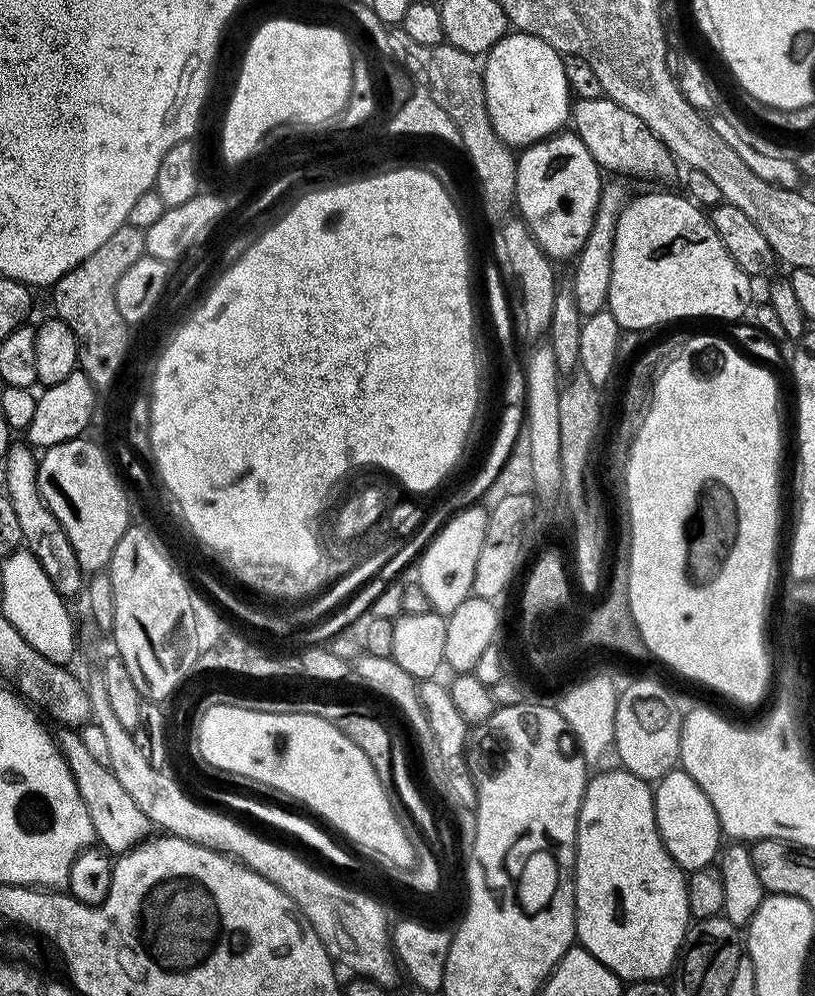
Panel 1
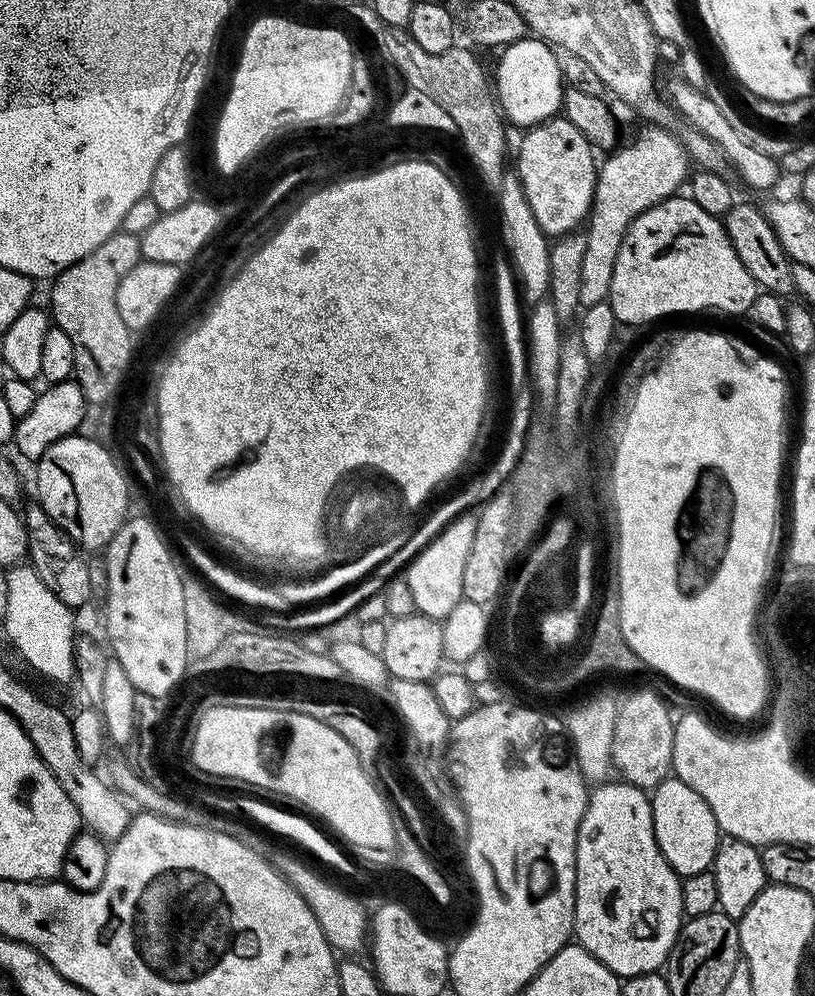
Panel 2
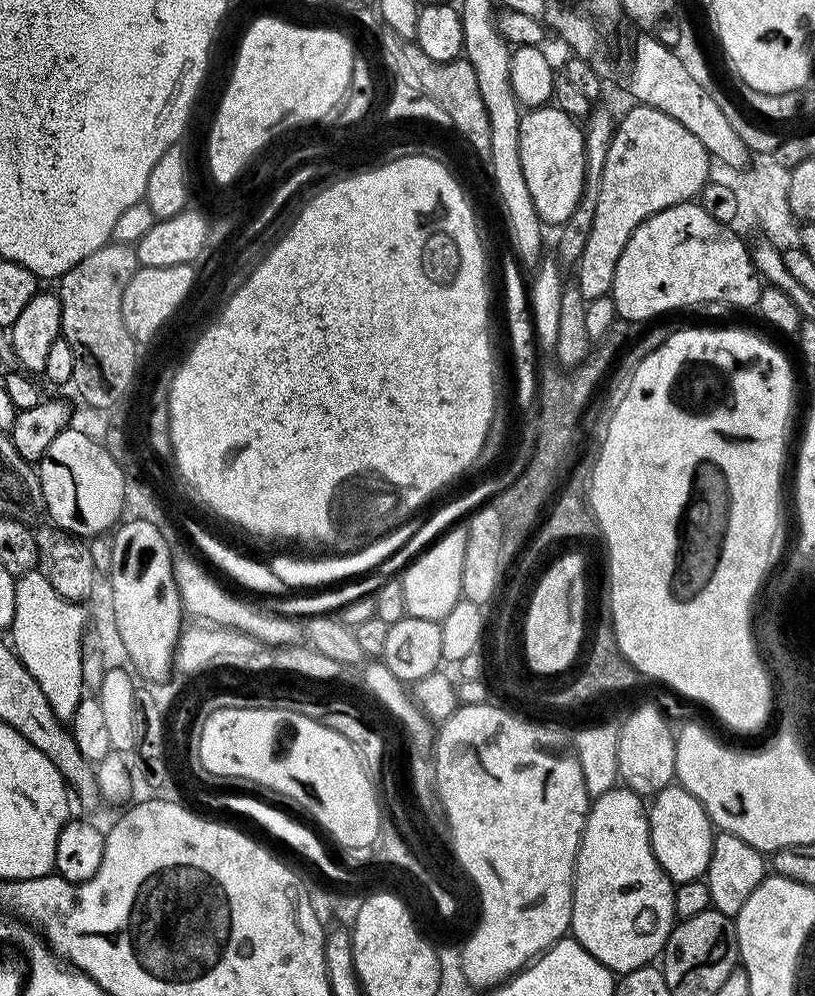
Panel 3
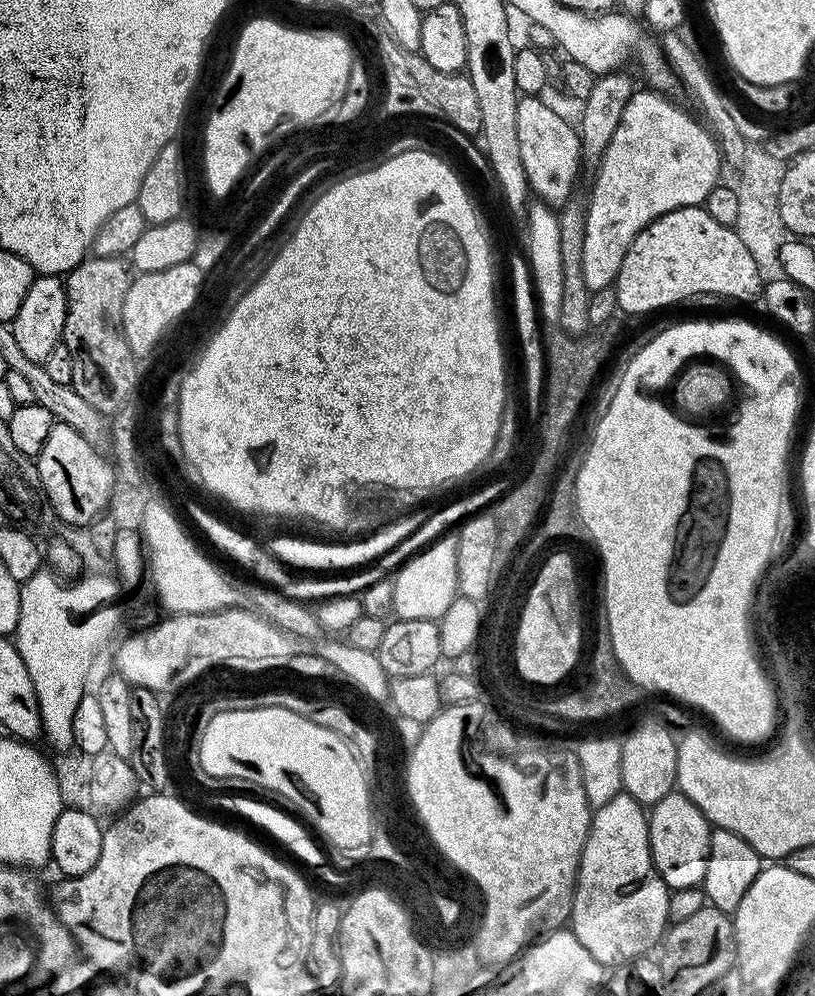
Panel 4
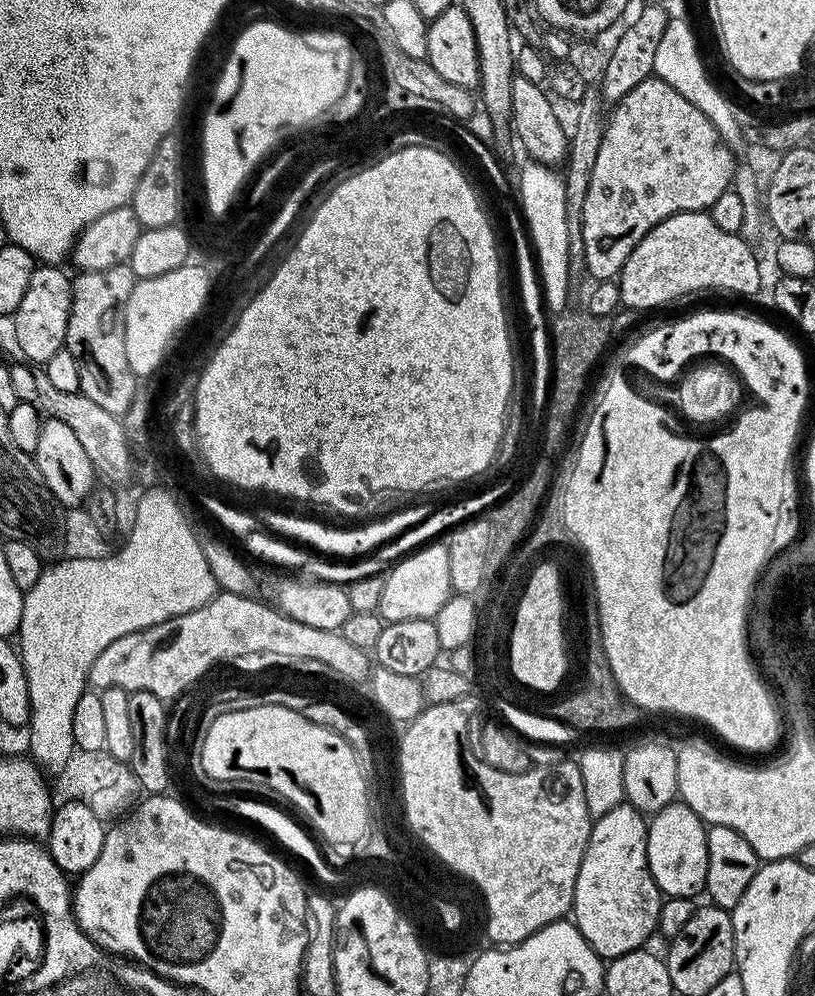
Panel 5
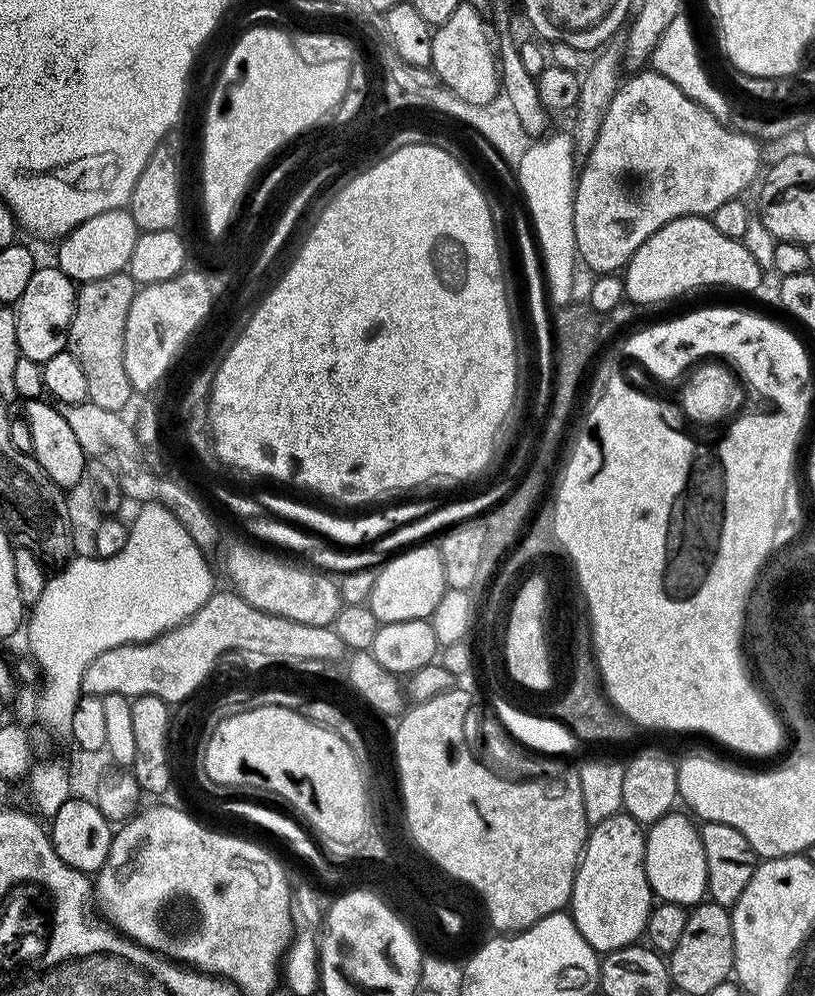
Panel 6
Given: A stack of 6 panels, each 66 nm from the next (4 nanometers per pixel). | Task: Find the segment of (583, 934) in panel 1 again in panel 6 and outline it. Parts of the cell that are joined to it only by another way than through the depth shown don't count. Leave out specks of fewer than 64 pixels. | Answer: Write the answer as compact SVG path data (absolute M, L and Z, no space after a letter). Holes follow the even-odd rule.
M623 810L614 818L606 818L606 822L591 825L572 887L570 915L582 938L597 953L635 944L645 935L648 915L654 907L652 887L644 869L645 835L641 824Z

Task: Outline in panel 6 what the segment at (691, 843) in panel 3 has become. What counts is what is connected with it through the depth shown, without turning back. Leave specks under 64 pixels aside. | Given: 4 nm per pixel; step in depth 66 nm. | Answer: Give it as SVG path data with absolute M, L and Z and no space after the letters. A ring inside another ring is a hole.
M673 810L647 825L644 869L648 884L652 887L652 895L657 901L680 904L691 909L708 896L708 871L706 850L702 846L697 821L691 815L688 816L683 816L679 810Z

